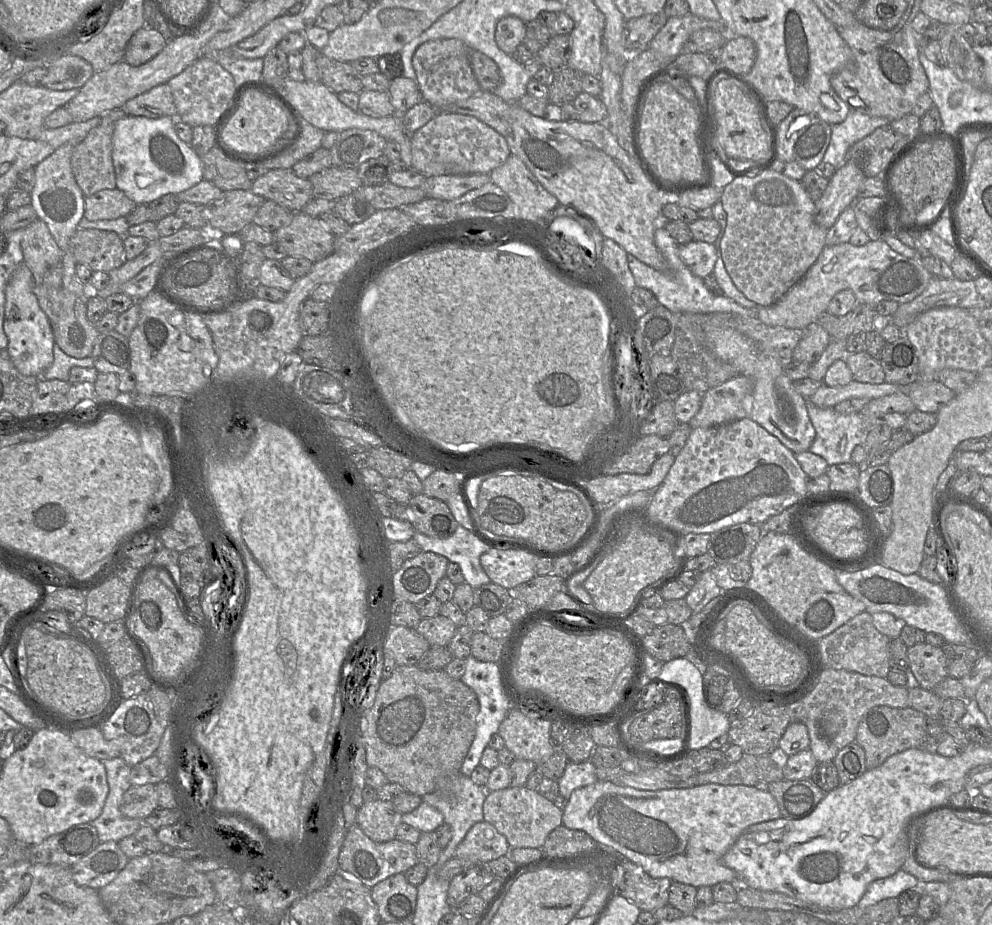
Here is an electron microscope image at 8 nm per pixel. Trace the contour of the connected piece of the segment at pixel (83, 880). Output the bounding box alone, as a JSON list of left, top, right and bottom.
[70,841,128,890]

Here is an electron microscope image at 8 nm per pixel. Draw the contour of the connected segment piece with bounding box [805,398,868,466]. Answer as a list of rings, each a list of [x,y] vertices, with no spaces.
[[[809,398],[805,399],[808,415],[815,429],[815,439],[809,451],[824,458],[829,466],[850,463],[853,449],[863,442],[868,431],[860,414],[840,414],[834,408],[820,408],[814,405]]]

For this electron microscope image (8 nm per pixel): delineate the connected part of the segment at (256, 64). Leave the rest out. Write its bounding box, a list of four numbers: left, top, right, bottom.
[214,47,263,89]

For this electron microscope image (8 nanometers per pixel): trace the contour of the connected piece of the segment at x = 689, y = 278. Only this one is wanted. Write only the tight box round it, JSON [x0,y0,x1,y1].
[627,200,759,317]

